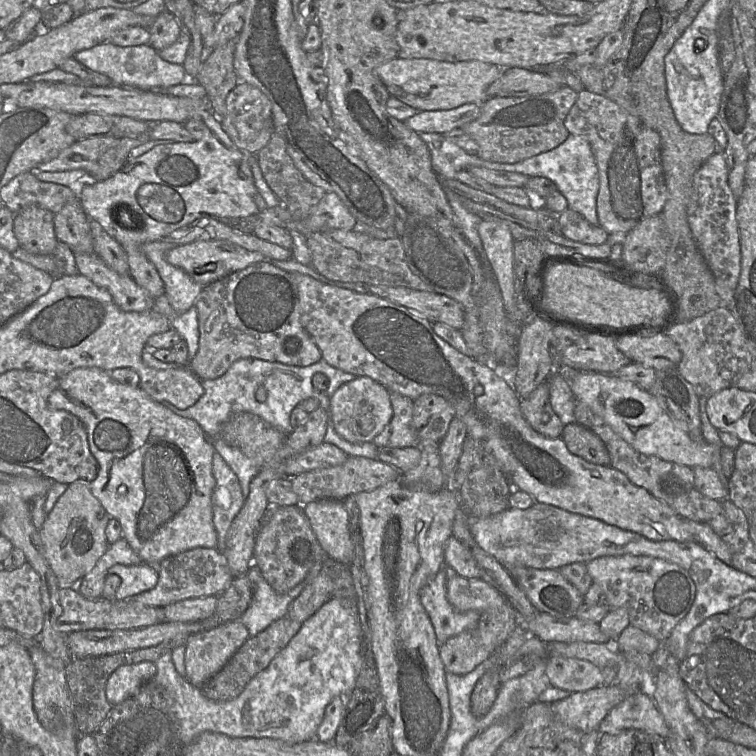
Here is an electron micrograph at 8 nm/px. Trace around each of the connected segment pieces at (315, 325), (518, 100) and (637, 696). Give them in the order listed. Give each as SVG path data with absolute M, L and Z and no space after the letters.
M297 272L292 274L299 292L301 324L320 349L322 359L356 377L370 377L389 392L412 400L423 394L436 394L446 399L454 408L455 416L466 425L467 436L480 441L484 449L494 456L513 489L530 494L536 502L597 519L622 530L636 532L652 541L693 540L692 535L685 529L685 519L646 489L630 482L624 473L611 466L589 463L570 453L561 438L549 439L537 433L521 413L521 399L512 387L509 376L504 376L492 364L478 362L457 351L435 333L433 323L428 319L373 294L356 293Z
M569 86L554 92L525 97L489 97L481 105L480 116L463 129L479 145L477 156L486 161L517 163L562 144L570 135L564 125L576 101L577 93Z
M649 690L629 695L613 707L600 723L601 733L617 734L626 729L643 730L667 740L669 728Z

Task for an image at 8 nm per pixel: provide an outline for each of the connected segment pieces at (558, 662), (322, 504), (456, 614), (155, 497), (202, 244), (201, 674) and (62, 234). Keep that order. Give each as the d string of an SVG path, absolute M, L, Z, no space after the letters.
M549 656L545 673L550 686L570 693L585 692L603 685L601 669L583 659Z
M319 499L302 506L326 557L350 565L359 534L350 531L342 500Z
M445 565L419 592L422 606L432 623L438 645L466 630L475 630L480 613L475 610L457 611L448 601L446 582L449 572Z
M97 367L77 368L63 376L60 376L57 388L49 396L48 404L51 409L70 412L78 417L84 424L88 434L90 451L99 465L98 475L89 483L89 488L92 494L100 501L109 516L120 522L122 537L127 540L130 547L138 554L144 563L158 565L162 560L169 556L173 556L193 548L217 547L217 532L213 523L213 507L211 501L216 483L212 466L213 455L216 450L212 440L195 420L179 416L163 403L152 399L139 386L121 384L111 377L110 372Z
M222 240L196 241L175 246L167 253L166 259L171 265L185 271L195 282L202 286L206 286L256 262L266 260L264 255L259 252L249 251Z
M240 620L225 622L190 635L186 642L186 679L193 686L202 689L205 683L227 664L249 637L247 627Z
M79 199L67 203L54 214L55 236L74 253L94 254L94 244L89 218Z

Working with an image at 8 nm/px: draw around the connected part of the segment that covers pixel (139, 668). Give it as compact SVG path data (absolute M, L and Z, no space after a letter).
M143 661L119 666L106 684L106 696L114 706L138 692L141 686L153 679L157 673L154 662Z

